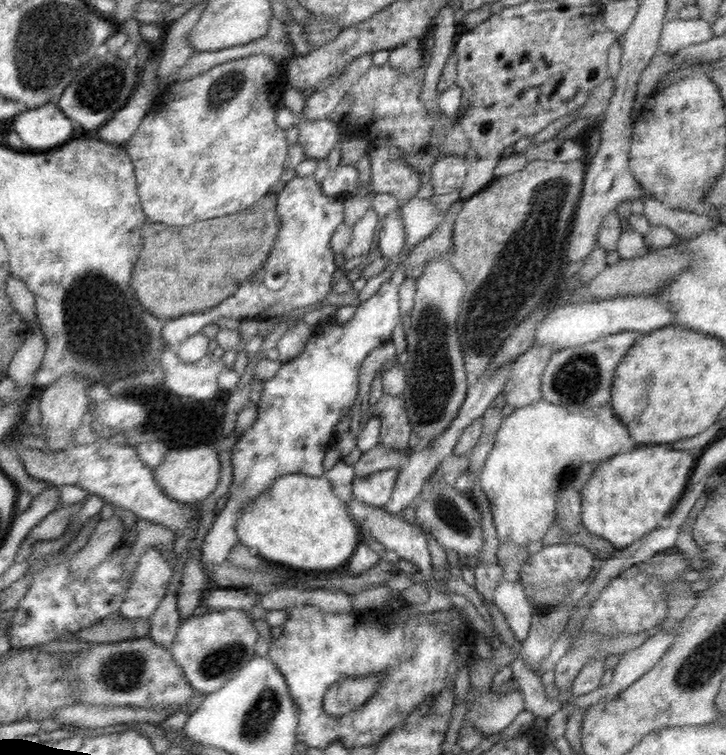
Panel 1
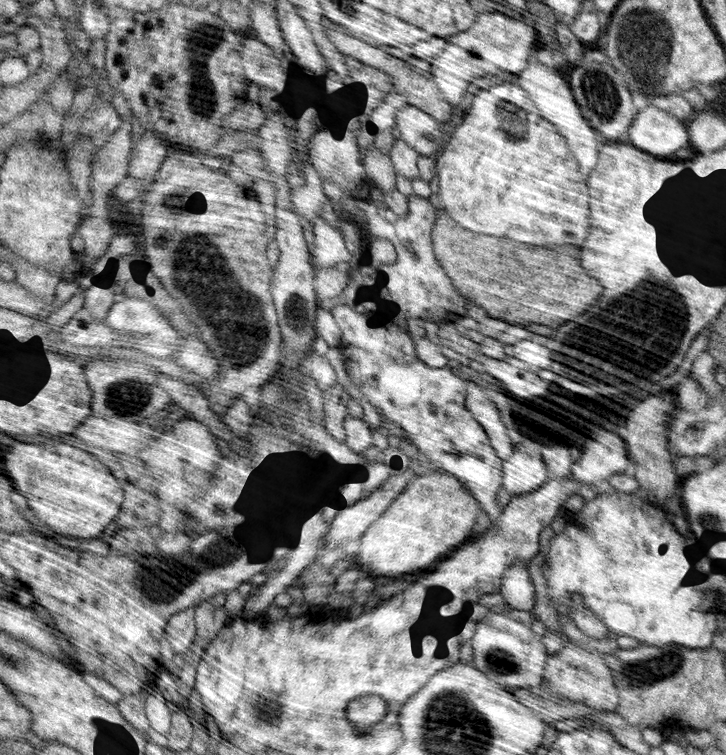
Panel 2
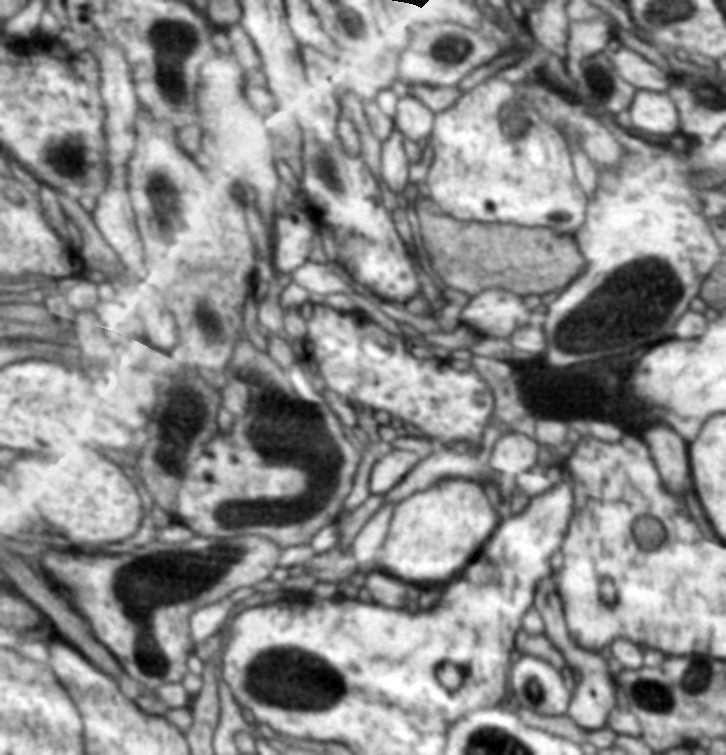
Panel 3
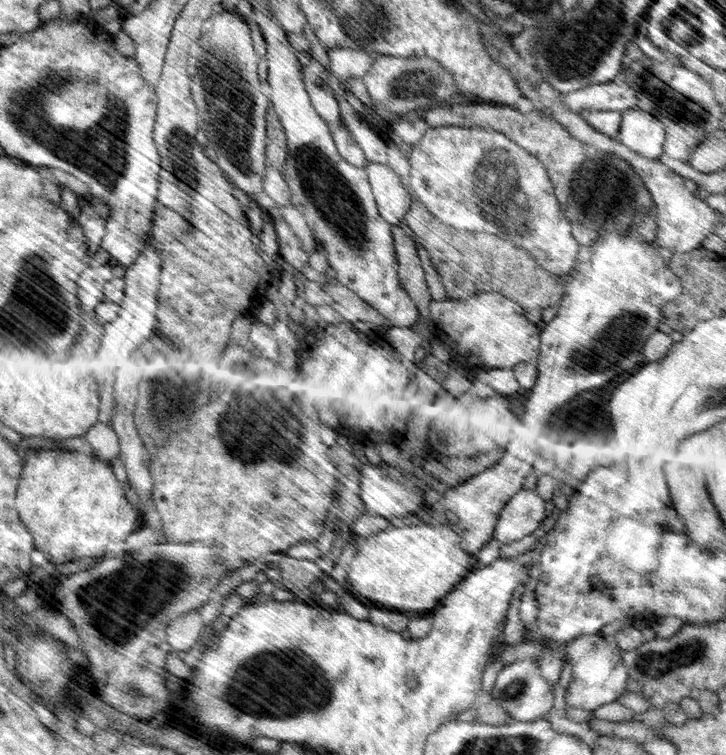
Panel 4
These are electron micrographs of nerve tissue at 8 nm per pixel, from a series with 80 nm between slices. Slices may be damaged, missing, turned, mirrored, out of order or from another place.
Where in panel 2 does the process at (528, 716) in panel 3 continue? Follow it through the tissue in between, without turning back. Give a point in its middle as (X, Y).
(553, 709)

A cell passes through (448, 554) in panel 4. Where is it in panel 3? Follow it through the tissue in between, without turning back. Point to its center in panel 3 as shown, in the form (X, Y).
(430, 533)

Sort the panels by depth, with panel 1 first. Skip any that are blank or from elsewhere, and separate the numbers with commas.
1, 2, 3, 4

